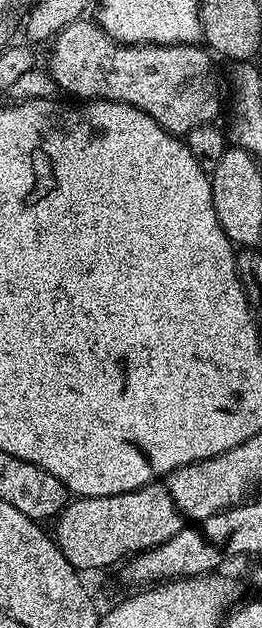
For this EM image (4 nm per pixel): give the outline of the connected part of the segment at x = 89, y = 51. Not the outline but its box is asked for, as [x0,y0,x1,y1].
[45,20,219,136]

